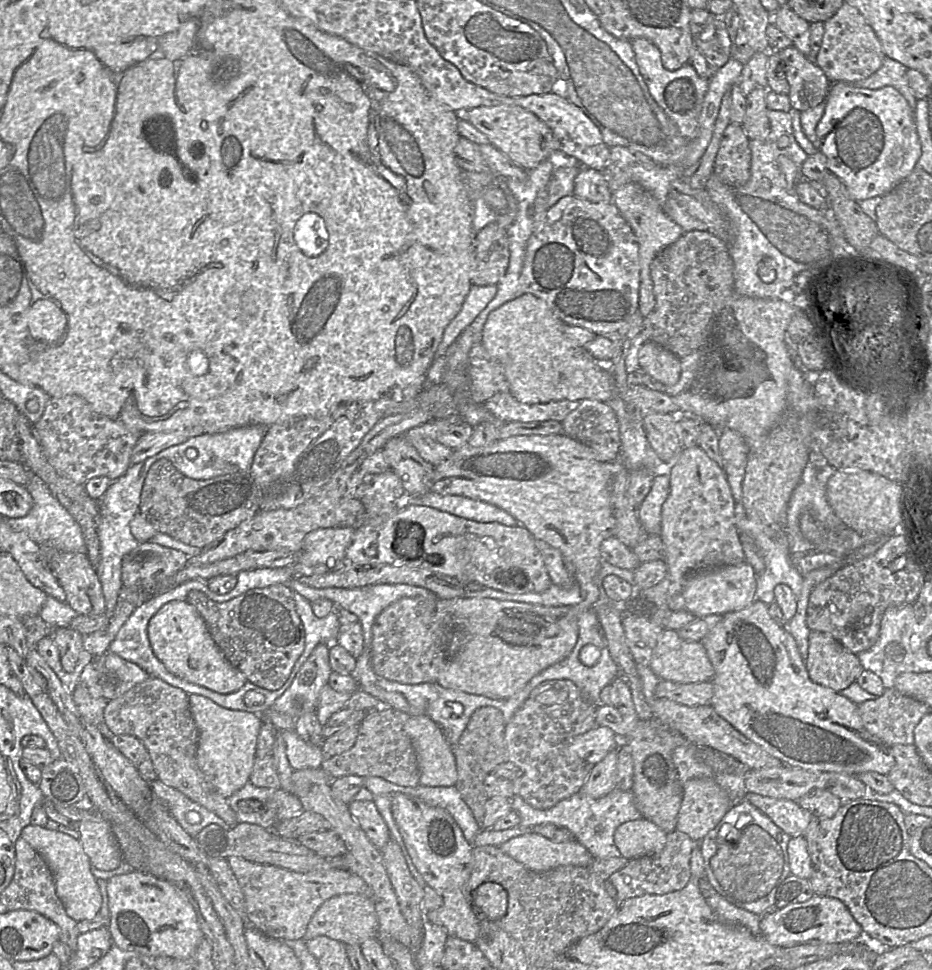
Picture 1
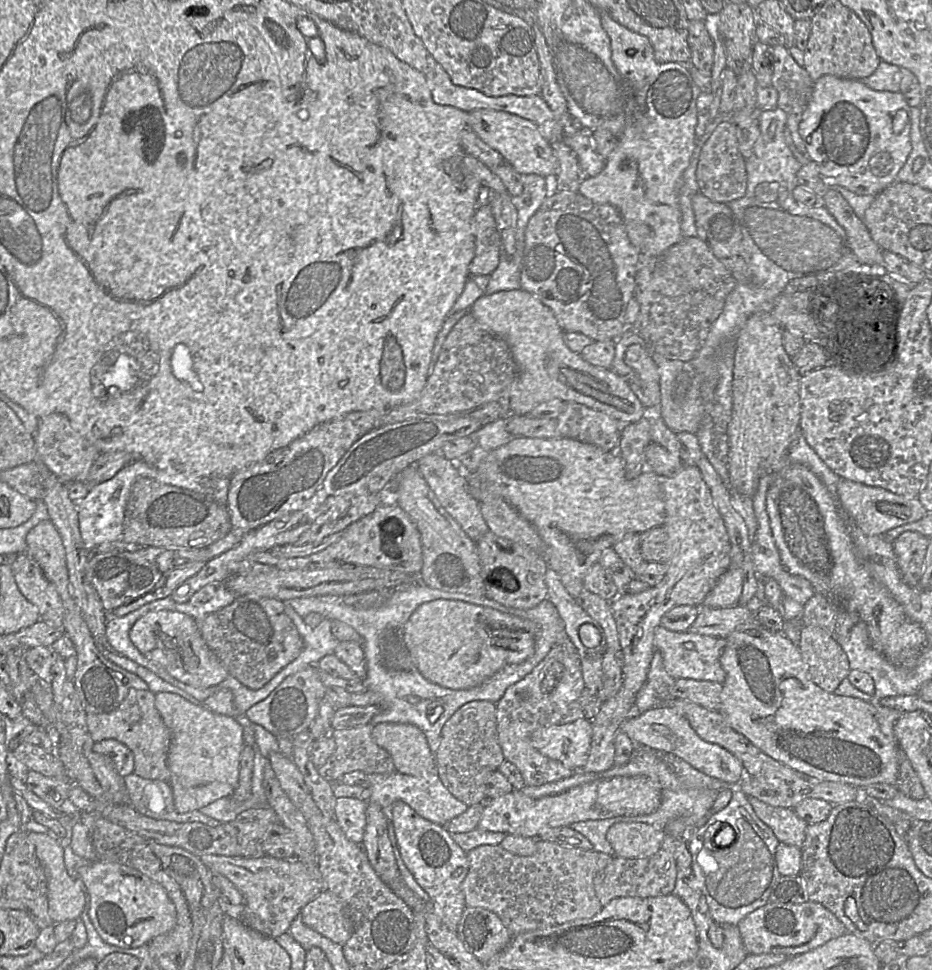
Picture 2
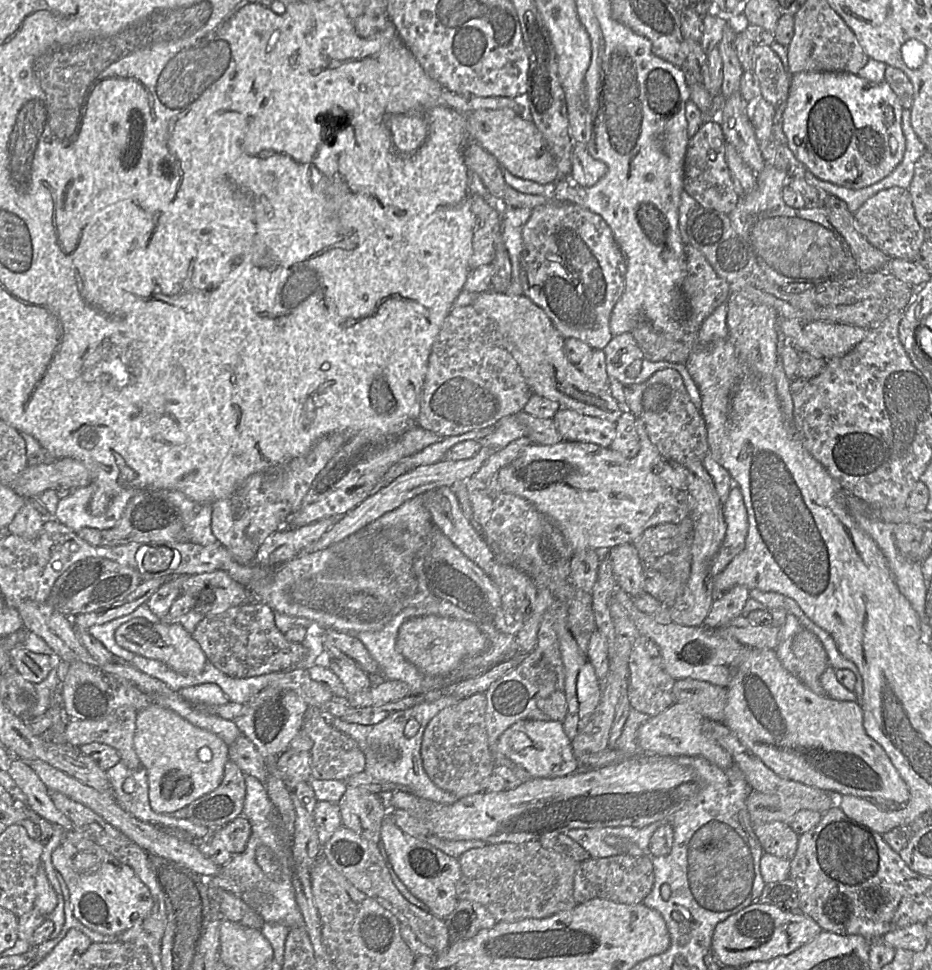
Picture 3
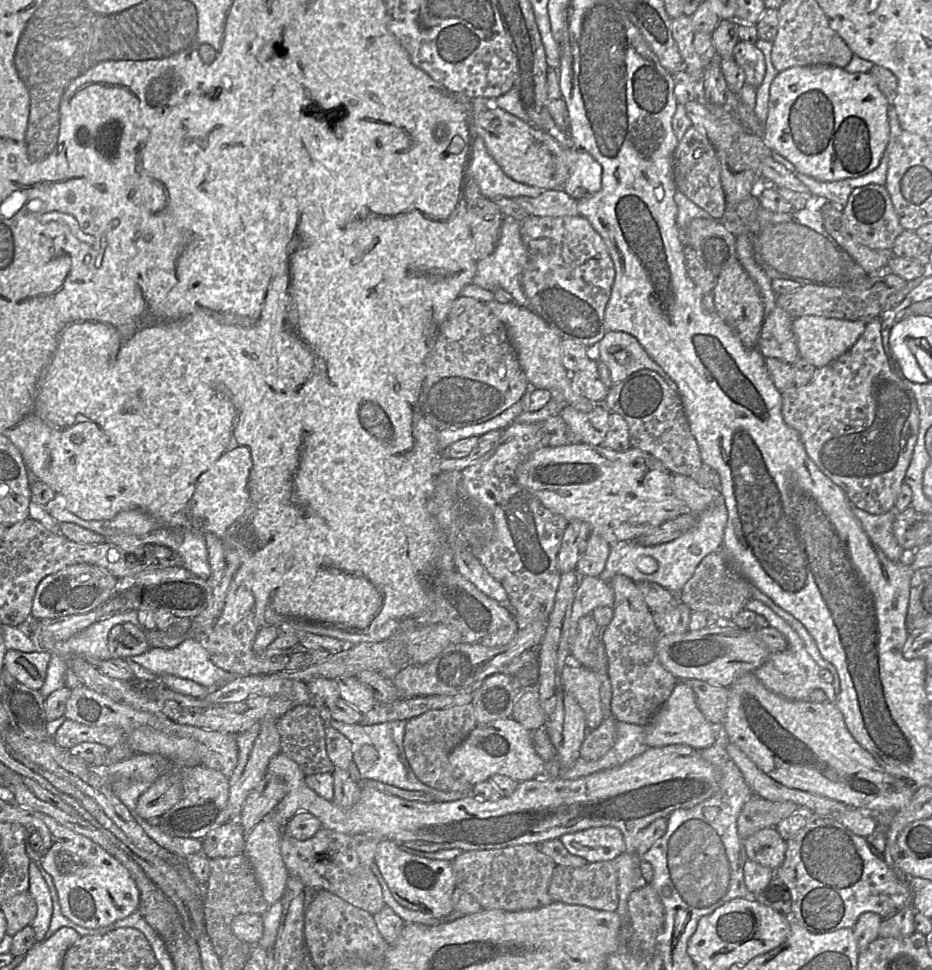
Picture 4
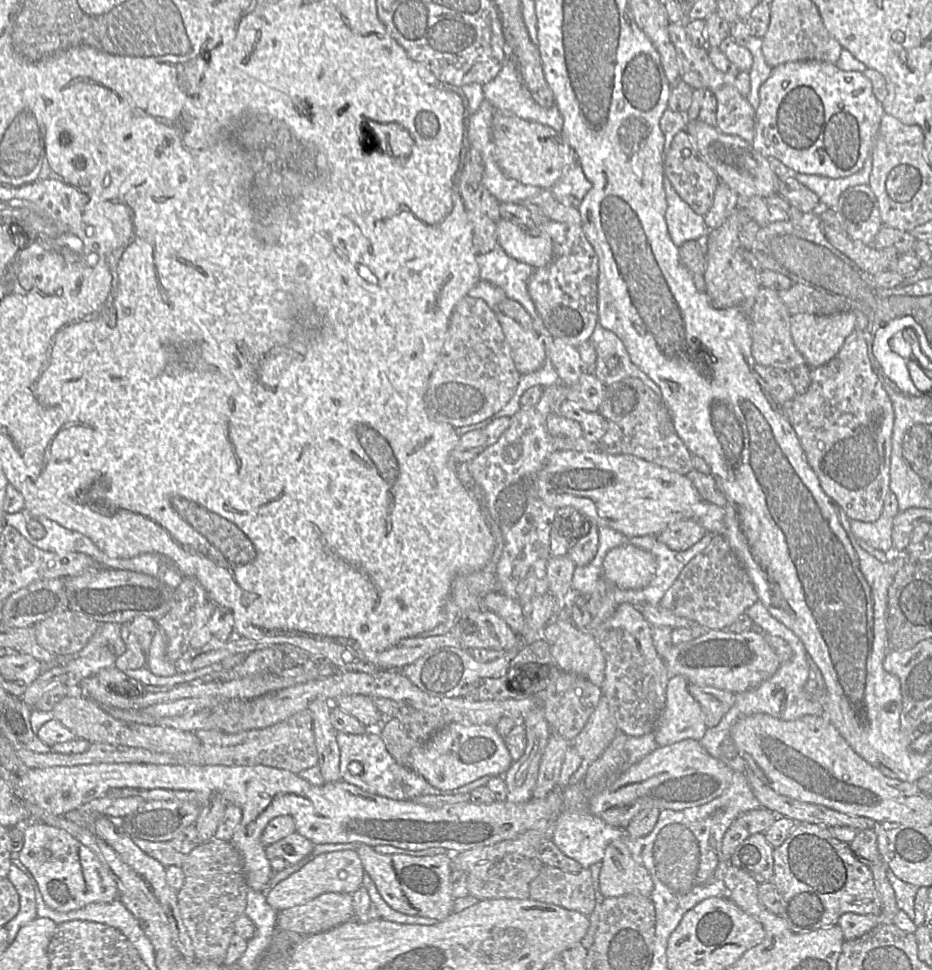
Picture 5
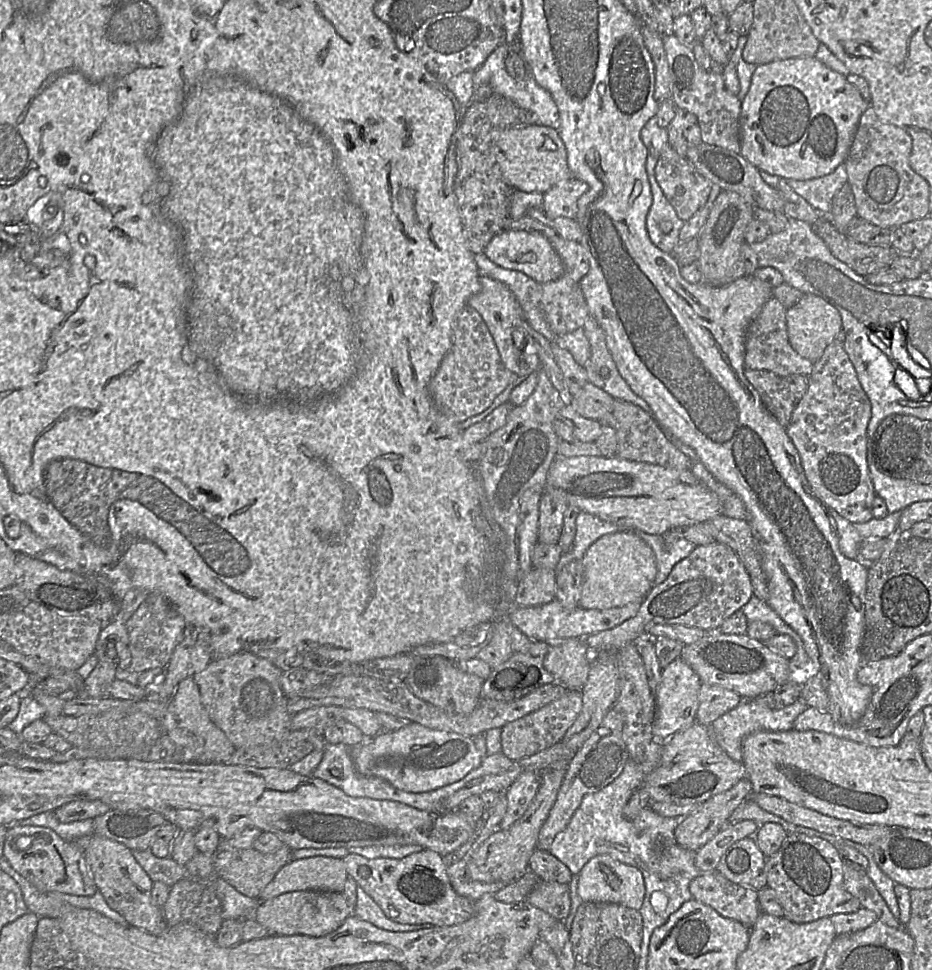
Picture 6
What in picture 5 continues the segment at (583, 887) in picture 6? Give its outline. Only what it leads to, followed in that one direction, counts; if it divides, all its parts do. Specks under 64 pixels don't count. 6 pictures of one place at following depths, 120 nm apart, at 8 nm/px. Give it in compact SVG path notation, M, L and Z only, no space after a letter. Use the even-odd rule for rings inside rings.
M622 840L610 842L599 866L600 898L641 895L649 897L653 882L648 870L638 864Z

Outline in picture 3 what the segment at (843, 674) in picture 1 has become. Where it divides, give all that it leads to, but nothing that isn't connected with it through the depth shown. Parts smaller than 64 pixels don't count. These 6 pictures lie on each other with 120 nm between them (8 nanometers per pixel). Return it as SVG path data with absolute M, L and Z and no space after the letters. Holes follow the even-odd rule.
M802 627L793 639L793 652L795 656L795 676L816 694L827 694L820 679L829 667L829 660L819 638Z

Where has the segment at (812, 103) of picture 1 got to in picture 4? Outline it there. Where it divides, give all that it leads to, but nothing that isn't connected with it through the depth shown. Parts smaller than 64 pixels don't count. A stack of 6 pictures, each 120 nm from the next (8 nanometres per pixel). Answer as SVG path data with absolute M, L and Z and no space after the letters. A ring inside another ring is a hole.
M739 41L733 49L733 59L743 69L746 83L757 88L763 82L766 63L761 50L754 44Z

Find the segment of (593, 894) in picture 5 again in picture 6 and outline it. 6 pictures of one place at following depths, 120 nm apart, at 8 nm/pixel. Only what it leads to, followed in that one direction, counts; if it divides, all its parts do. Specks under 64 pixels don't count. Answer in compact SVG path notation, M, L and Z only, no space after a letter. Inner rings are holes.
M539 881L526 901L558 921L564 921L571 911L570 885Z

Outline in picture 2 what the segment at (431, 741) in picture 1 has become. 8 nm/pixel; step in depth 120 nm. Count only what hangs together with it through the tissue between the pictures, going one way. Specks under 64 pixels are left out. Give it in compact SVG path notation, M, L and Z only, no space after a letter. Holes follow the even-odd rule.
M382 723L372 729L374 742L391 756L397 772L421 776L432 771L434 754L425 734L411 724Z

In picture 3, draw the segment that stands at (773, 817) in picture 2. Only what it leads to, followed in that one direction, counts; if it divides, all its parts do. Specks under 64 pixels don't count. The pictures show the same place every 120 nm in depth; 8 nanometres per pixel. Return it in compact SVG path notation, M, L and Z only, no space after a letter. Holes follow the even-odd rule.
M768 822L754 825L754 832L764 853L791 860L796 853L799 835L788 823Z

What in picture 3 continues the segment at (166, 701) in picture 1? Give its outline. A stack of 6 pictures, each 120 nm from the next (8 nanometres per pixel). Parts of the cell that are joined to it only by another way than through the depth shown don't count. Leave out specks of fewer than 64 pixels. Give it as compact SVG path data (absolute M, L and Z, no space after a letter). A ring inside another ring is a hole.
M122 706L101 720L70 719L65 728L64 741L75 747L93 742L109 745L117 750L122 761L129 769L139 769L142 767L142 764L134 748L134 735L138 712L131 706Z

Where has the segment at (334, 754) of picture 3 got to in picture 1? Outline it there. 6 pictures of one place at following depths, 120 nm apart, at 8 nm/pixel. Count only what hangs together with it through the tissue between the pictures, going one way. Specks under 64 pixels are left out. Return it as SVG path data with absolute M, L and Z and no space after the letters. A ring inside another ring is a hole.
M380 707L372 711L358 726L357 740L348 751L326 758L320 768L334 779L355 775L362 778L380 777L401 786L420 784L420 771L412 742L404 731L404 725L411 717L392 707Z

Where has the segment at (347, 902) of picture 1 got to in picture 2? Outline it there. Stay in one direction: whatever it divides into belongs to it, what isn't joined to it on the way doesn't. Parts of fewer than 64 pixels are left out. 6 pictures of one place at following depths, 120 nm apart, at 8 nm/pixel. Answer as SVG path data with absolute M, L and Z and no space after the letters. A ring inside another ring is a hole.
M326 890L303 907L301 917L306 926L342 945L354 933L345 903Z

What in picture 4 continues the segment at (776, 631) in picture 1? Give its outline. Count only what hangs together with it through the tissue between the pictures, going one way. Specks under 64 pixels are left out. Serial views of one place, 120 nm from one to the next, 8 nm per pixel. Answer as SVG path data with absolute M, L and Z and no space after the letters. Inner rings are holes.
M749 672L728 688L729 696L722 728L735 744L765 774L785 787L806 791L864 812L898 812L911 802L914 789L889 775L852 736L835 703L791 700L768 690Z

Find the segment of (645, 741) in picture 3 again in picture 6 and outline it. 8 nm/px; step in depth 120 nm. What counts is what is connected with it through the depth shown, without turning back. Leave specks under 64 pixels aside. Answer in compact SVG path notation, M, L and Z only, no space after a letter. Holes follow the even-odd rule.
M681 658L663 667L655 689L656 713L652 724L652 735L662 740L696 722L698 708L698 675Z

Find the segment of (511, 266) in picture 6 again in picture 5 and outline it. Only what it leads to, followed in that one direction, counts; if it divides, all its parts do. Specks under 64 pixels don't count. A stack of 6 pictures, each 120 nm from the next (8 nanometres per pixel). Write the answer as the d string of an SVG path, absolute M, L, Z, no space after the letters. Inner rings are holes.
M504 218L497 226L497 245L511 258L535 269L546 266L553 258L553 243L549 235L531 236Z

